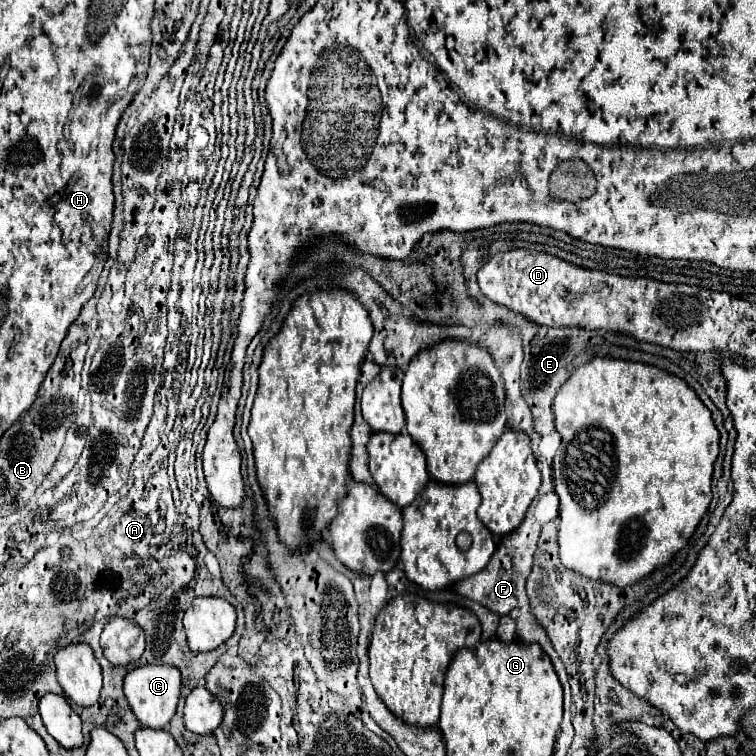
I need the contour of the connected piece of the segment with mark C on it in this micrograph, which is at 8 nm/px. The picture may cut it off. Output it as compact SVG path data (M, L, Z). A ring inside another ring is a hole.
M138 666L124 678L124 694L142 726L164 730L176 714L180 700L180 672L174 666Z

